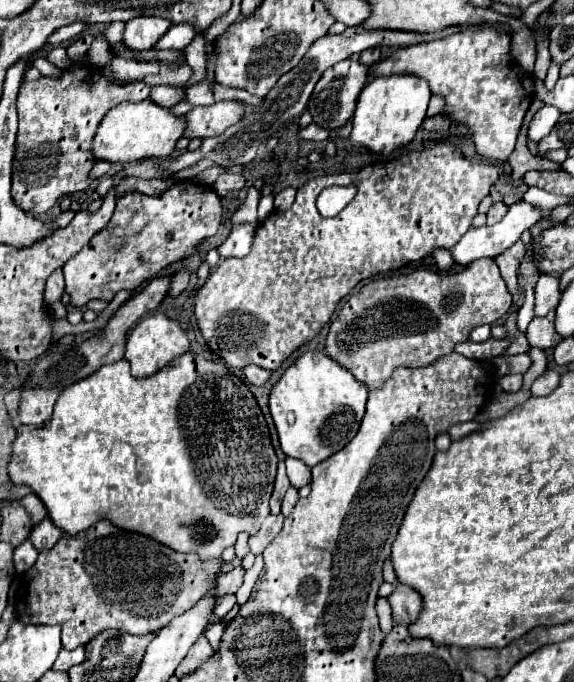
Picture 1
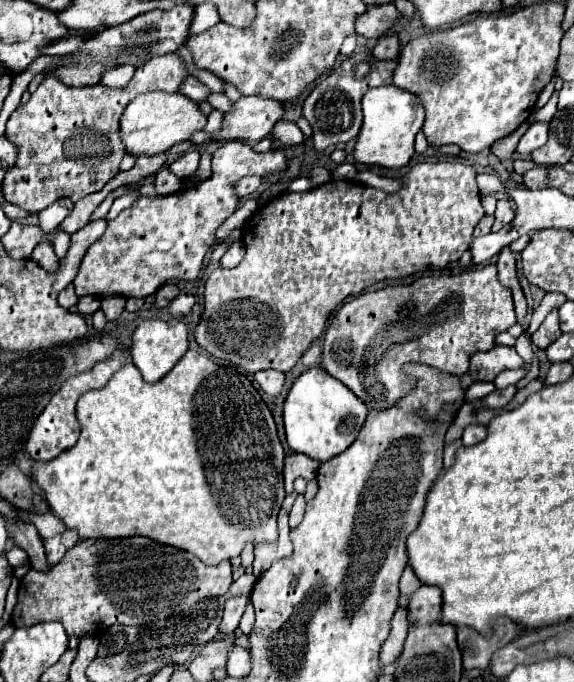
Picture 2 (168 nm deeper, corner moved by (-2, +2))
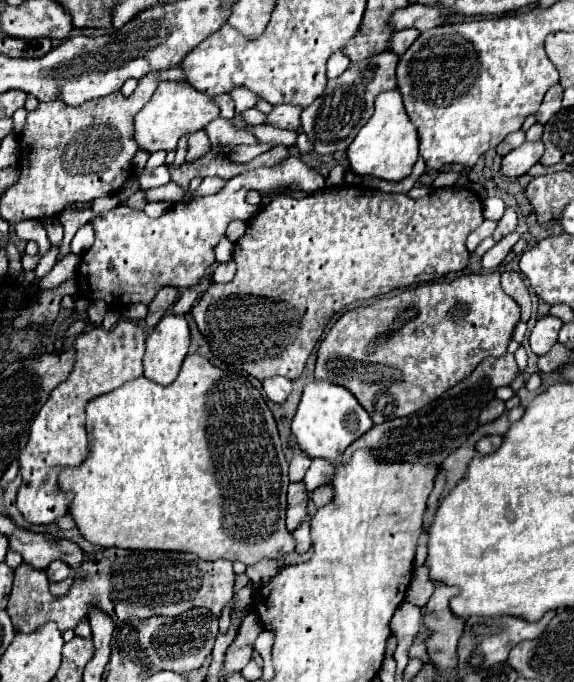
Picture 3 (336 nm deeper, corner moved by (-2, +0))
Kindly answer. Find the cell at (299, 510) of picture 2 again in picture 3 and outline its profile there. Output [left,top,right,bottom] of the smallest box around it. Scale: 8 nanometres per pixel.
[292,515,310,553]

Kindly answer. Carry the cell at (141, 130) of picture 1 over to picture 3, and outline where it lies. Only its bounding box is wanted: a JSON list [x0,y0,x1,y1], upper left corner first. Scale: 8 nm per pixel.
[134,83,220,151]

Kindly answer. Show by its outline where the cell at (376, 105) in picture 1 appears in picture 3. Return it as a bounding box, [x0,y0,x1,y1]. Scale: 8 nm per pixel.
[348,89,418,181]

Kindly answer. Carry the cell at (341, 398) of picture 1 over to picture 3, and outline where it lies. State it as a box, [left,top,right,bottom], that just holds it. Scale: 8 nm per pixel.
[292,379,374,463]

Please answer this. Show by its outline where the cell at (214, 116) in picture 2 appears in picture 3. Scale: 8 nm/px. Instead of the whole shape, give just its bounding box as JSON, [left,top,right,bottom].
[186,129,210,161]

